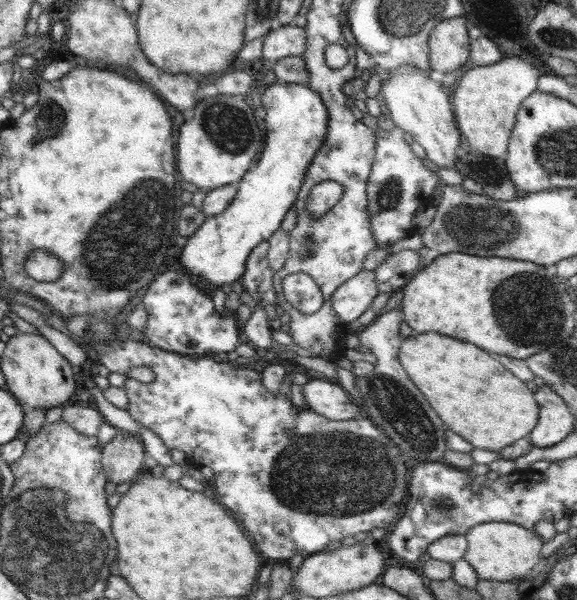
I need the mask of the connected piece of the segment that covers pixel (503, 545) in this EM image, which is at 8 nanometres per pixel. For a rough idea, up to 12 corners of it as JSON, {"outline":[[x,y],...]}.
{"outline":[[471,527],[464,559],[479,579],[514,582],[542,557],[534,530]]}

